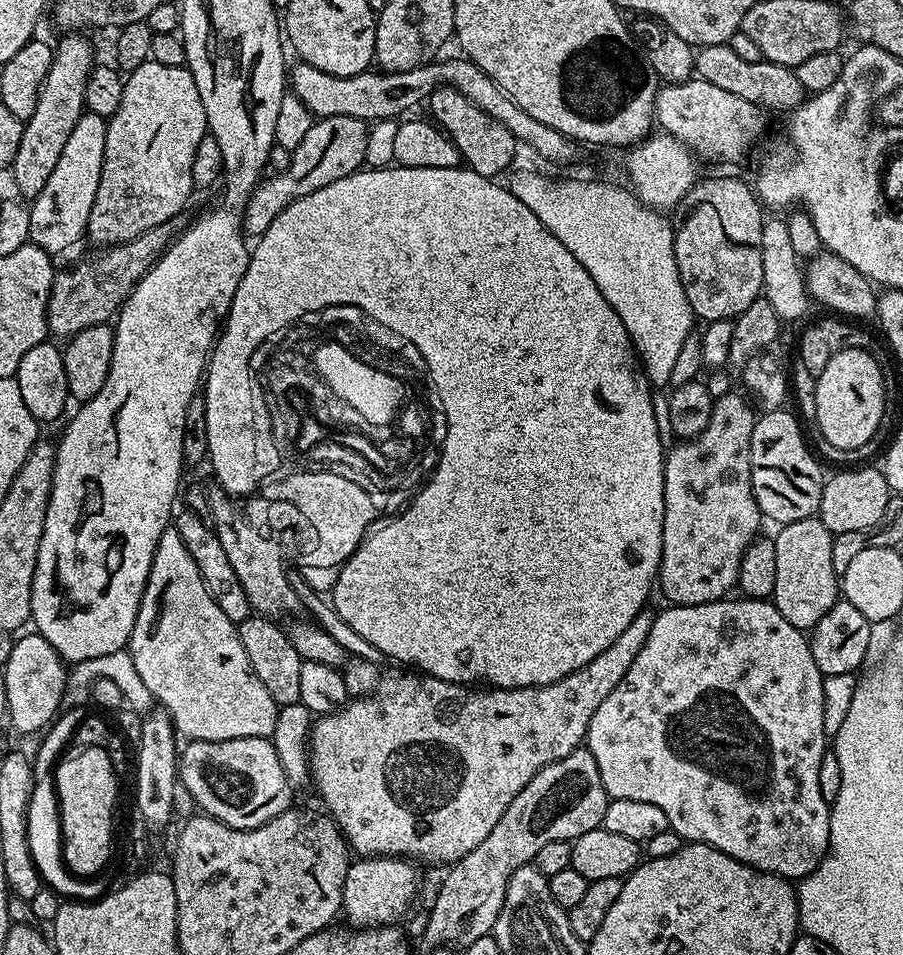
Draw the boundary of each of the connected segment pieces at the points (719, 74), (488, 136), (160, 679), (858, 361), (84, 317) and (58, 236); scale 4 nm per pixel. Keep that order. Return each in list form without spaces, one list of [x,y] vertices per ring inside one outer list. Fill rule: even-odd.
[[[728,43],[699,49],[696,52],[694,72],[699,79],[727,90],[730,94],[738,94],[738,98],[746,98],[746,102],[759,104],[761,109],[769,113],[770,111],[791,113],[792,109],[800,107],[806,99],[802,82],[798,82],[793,69],[765,59],[746,62],[746,58],[738,58],[738,54],[734,54],[734,50]]]
[[[443,86],[436,88],[428,95],[426,108],[432,111],[431,119],[438,125],[440,131],[452,139],[460,152],[461,161],[467,167],[489,178],[499,177],[496,176],[499,172],[507,173],[513,167],[512,159],[516,156],[516,148],[518,149],[514,134],[510,134],[510,130],[506,130],[502,122],[490,118],[486,110],[478,110],[478,106],[474,106],[470,98],[458,94],[456,88]]]
[[[169,526],[166,530],[162,530],[162,538],[158,538],[158,550],[154,550],[154,562],[150,566],[142,602],[138,606],[138,618],[134,618],[134,630],[132,637],[128,640],[127,650],[133,656],[134,667],[138,670],[142,682],[146,682],[146,687],[150,690],[155,703],[167,712],[168,717],[172,720],[172,725],[175,726],[181,737],[188,740],[209,740],[210,742],[233,740],[234,738],[271,737],[276,725],[278,705],[274,702],[274,698],[270,698],[266,686],[262,686],[258,674],[254,674],[254,666],[250,666],[250,658],[246,658],[246,650],[242,650],[242,638],[238,625],[230,622],[230,618],[226,618],[226,614],[222,614],[218,602],[214,602],[214,598],[210,598],[210,590],[206,590],[206,586],[202,582],[202,574],[198,574],[198,566],[194,566],[194,558],[190,558],[190,553],[186,551],[186,546],[175,526]]]
[[[847,348],[815,377],[816,423],[820,436],[840,452],[864,448],[876,436],[884,420],[884,372],[880,364],[864,348]]]
[[[178,215],[162,222],[162,226],[146,230],[146,234],[138,234],[138,238],[130,238],[124,244],[101,247],[97,256],[80,260],[65,272],[57,271],[48,299],[49,333],[53,337],[70,338],[86,330],[86,326],[109,323],[119,313],[134,286],[148,273],[150,266],[160,260],[160,255],[180,235],[186,224],[184,219],[183,215]]]
[[[85,111],[78,118],[78,126],[74,126],[70,133],[46,186],[42,186],[40,193],[31,201],[29,241],[49,254],[64,252],[67,248],[74,247],[80,239],[85,239],[90,210],[94,210],[94,198],[98,194],[98,182],[102,178],[107,129],[105,117]]]

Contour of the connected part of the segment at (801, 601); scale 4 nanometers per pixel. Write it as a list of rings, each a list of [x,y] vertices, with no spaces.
[[[816,516],[802,518],[798,522],[790,522],[779,529],[780,533],[775,533],[776,553],[778,554],[778,570],[774,573],[774,590],[770,597],[777,610],[790,622],[790,626],[801,630],[811,630],[834,606],[841,595],[842,588],[838,583],[838,573],[834,570],[834,565],[830,563],[830,550],[832,549],[833,532],[826,530],[826,526]]]

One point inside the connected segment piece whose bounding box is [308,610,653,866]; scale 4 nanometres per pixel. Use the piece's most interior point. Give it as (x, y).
(421, 768)

